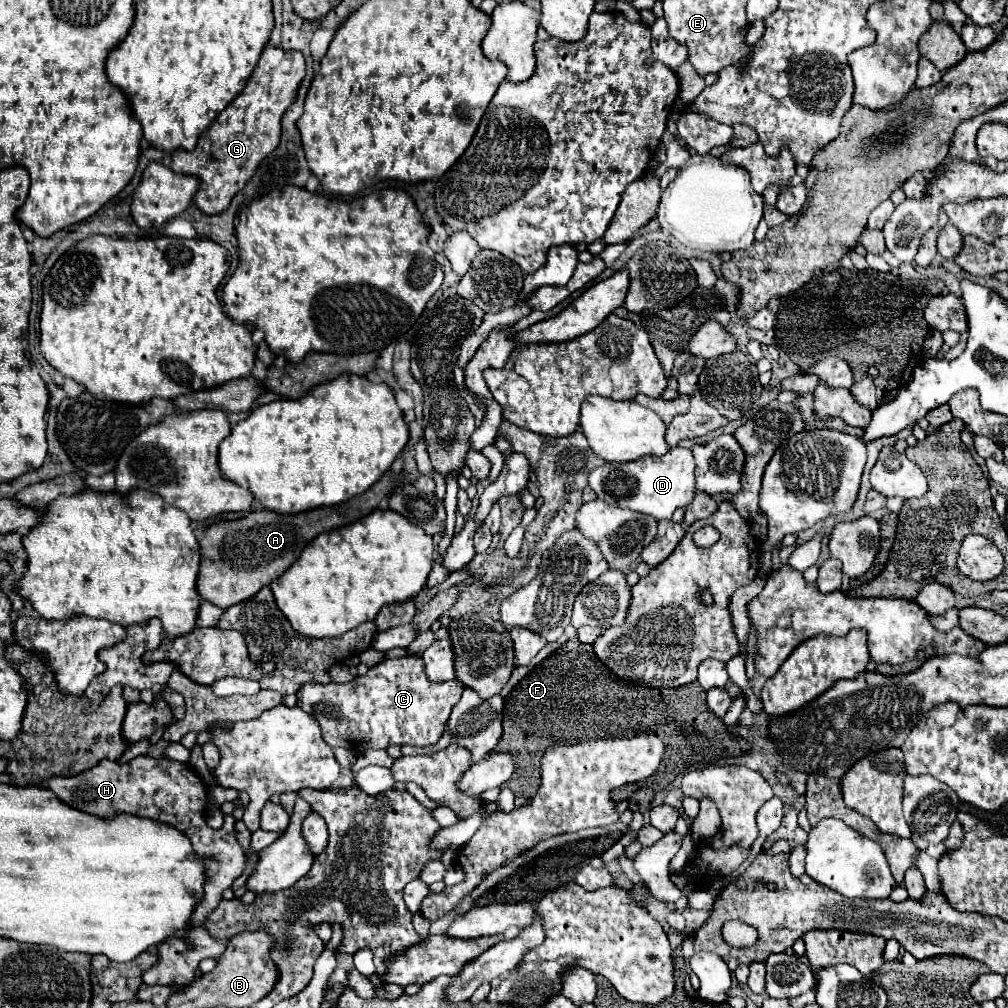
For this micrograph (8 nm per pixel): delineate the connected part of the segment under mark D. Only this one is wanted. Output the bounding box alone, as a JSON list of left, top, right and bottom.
[589,446,695,520]

